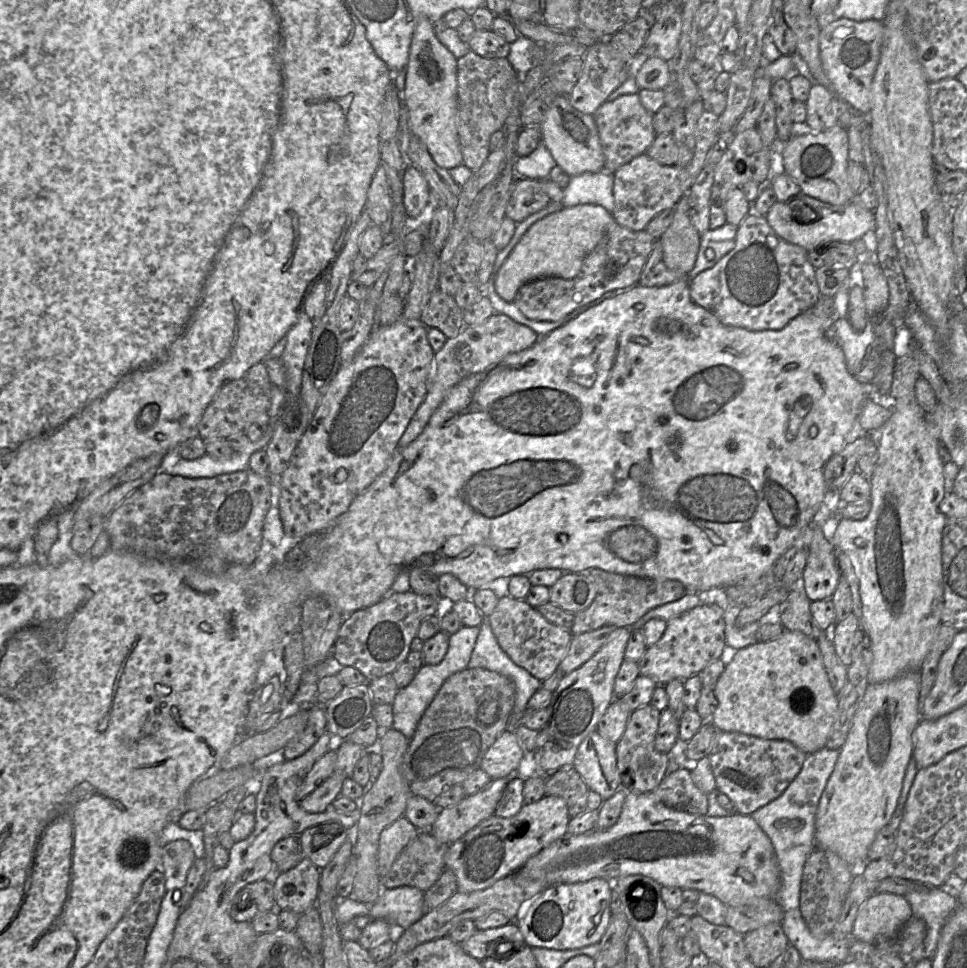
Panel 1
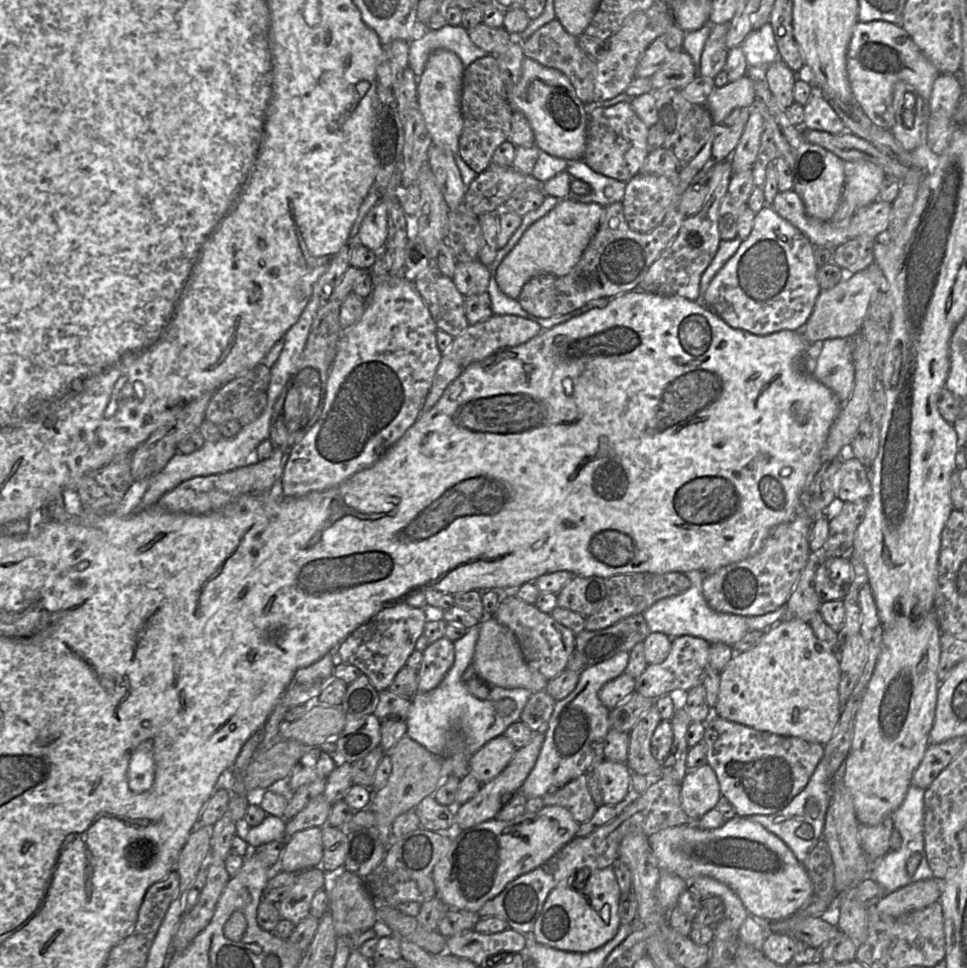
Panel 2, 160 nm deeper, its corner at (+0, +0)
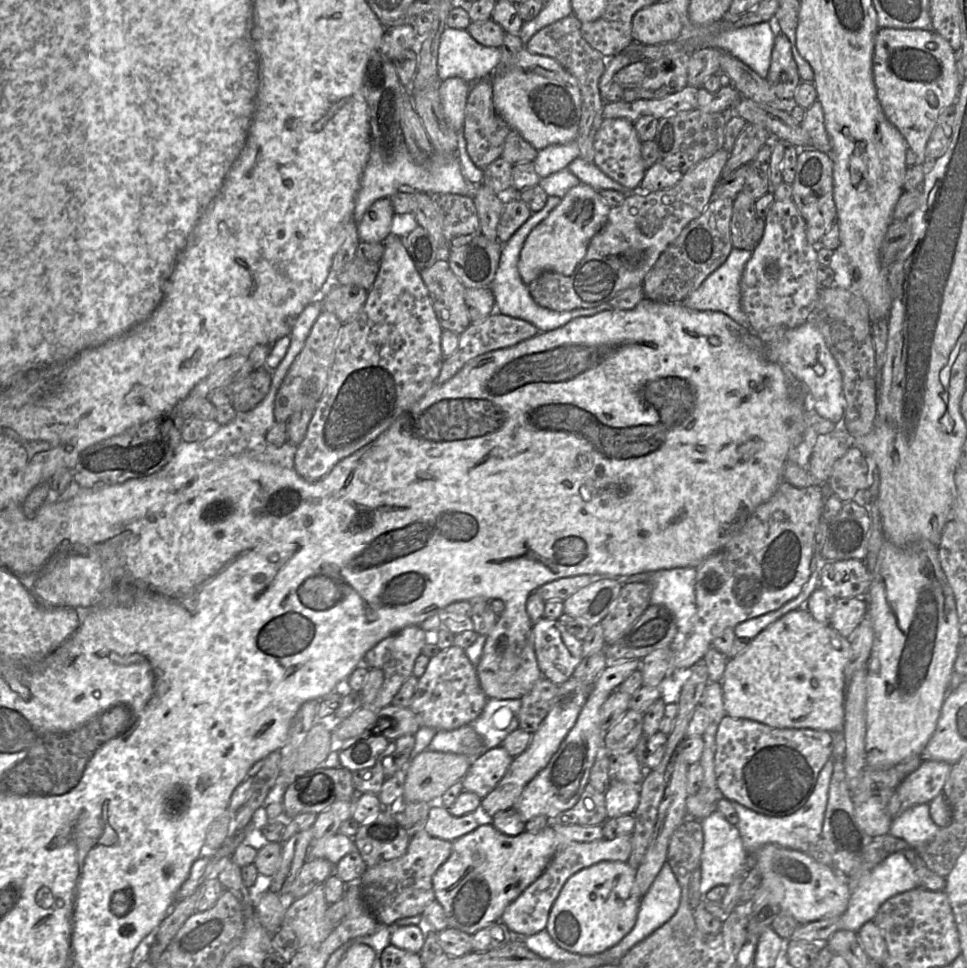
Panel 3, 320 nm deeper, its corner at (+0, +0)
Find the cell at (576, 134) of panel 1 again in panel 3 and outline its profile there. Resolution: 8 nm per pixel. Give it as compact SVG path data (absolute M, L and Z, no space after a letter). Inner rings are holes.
M524 46L509 68L492 75L492 88L497 113L538 151L550 145L576 141L581 92L577 80L556 60L531 54Z

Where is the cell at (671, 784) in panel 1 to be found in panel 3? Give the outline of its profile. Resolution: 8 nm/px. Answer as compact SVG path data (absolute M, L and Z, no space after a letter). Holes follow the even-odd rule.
M622 835L612 840L572 841L559 845L544 872L507 906L500 920L520 938L544 930L550 910L566 881L576 872L601 861L627 862L632 851L631 837L632 835Z

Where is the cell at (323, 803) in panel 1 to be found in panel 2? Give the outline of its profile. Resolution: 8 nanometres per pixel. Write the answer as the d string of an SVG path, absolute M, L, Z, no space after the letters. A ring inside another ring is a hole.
M323 794L312 799L295 817L286 821L286 839L298 831L325 826L332 806Z

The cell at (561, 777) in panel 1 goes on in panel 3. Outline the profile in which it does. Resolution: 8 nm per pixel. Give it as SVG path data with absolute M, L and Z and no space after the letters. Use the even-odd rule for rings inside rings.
M588 783L578 802L570 809L558 814L556 817L547 817L548 825L602 825L606 820L605 793L597 791Z

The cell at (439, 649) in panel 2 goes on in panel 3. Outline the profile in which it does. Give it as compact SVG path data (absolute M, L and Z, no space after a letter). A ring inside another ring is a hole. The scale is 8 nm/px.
M453 645L441 649L429 658L424 674L418 678L410 708L415 713L420 727L449 731L478 718L487 701L488 697L481 688L476 666L471 663L464 649Z

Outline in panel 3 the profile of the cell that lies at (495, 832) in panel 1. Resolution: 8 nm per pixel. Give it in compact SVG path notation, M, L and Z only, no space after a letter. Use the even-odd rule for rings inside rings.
M492 823L480 825L453 841L451 855L433 876L435 899L442 905L449 927L473 935L500 920L507 906L544 872L559 845L572 841L592 842L602 839L604 839L602 825L548 825L539 832L524 830L516 836L501 833Z

